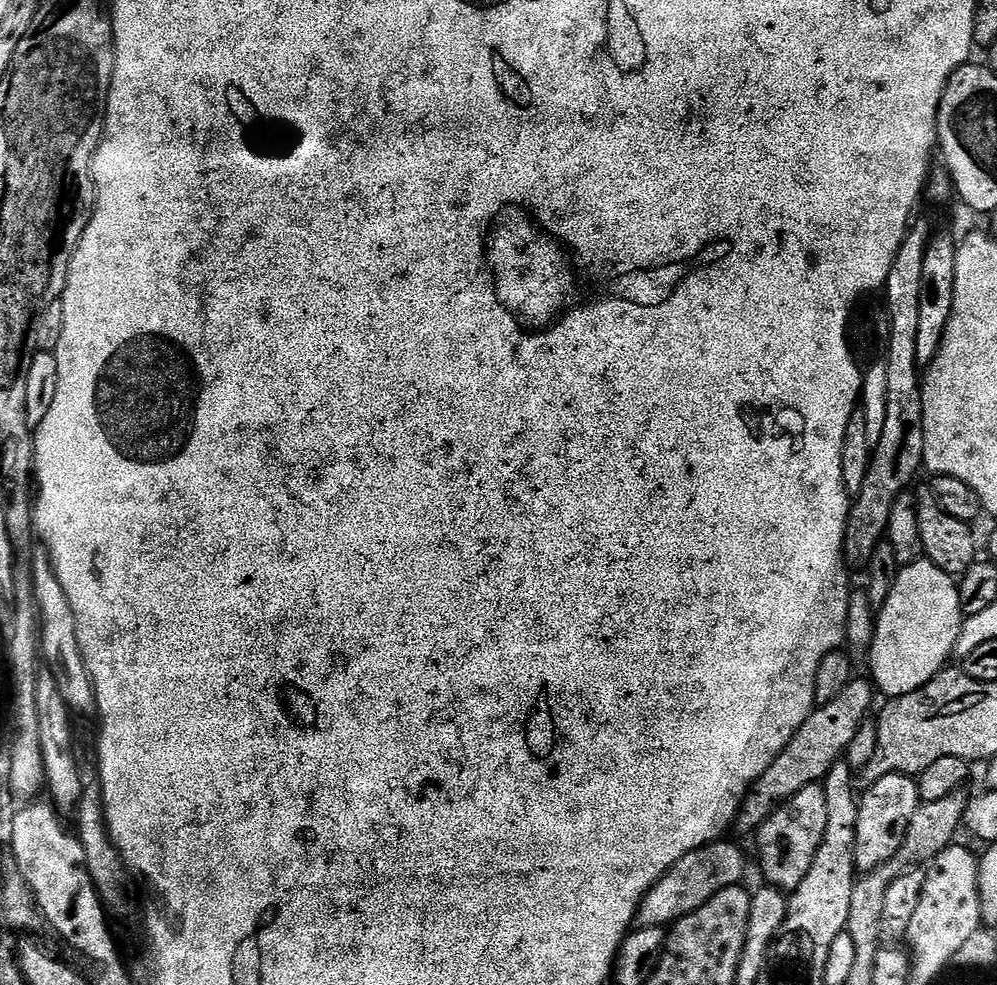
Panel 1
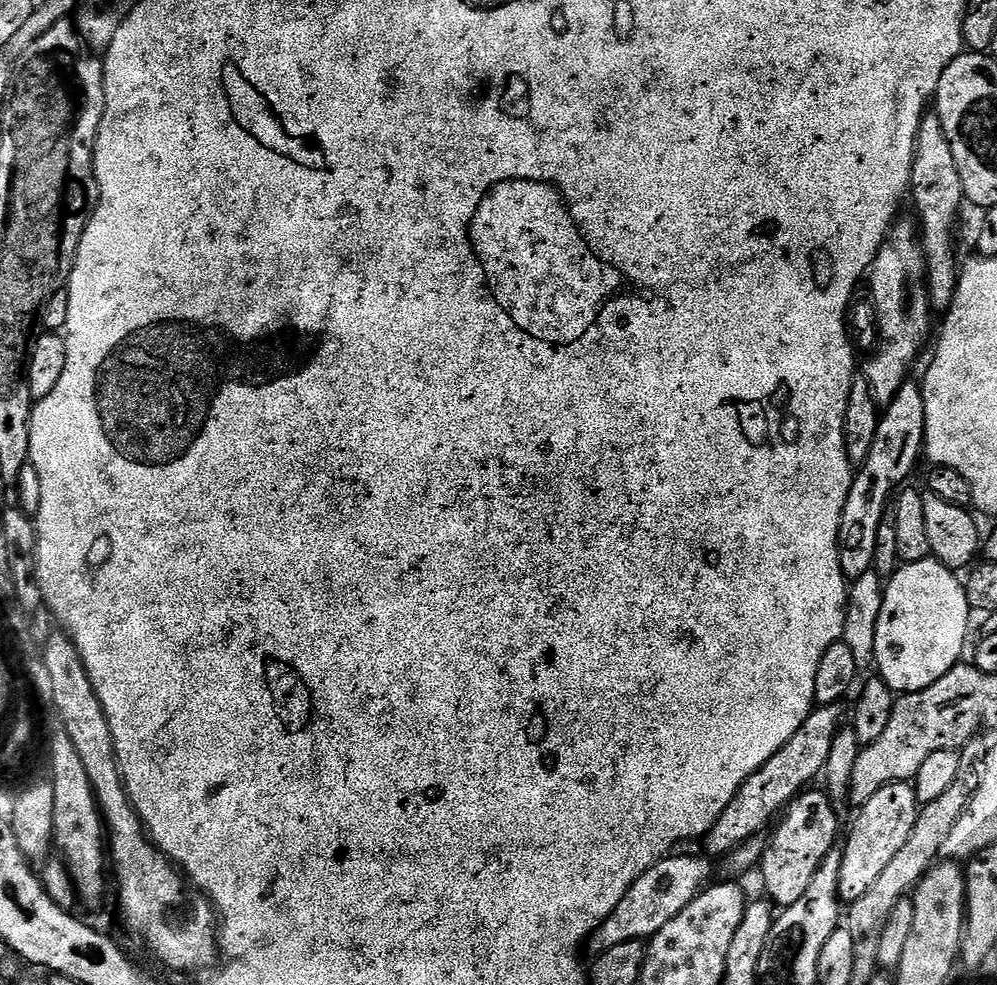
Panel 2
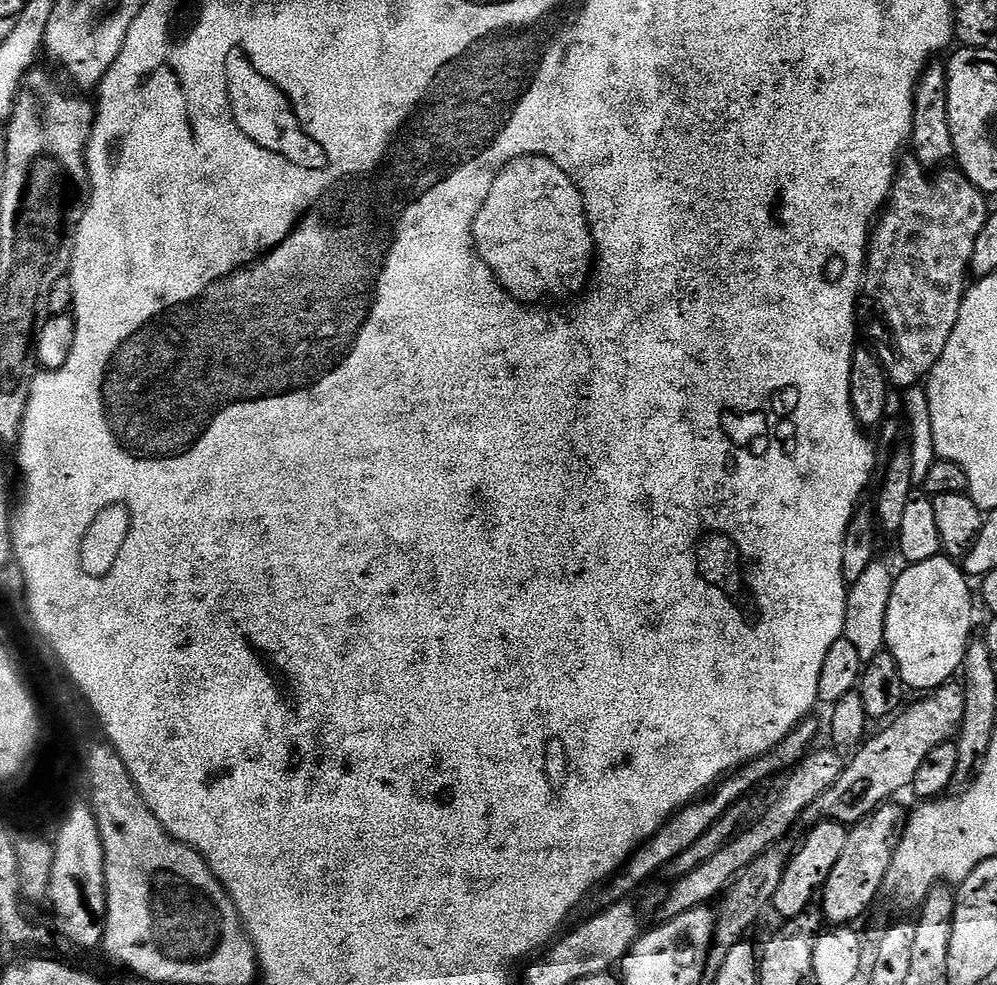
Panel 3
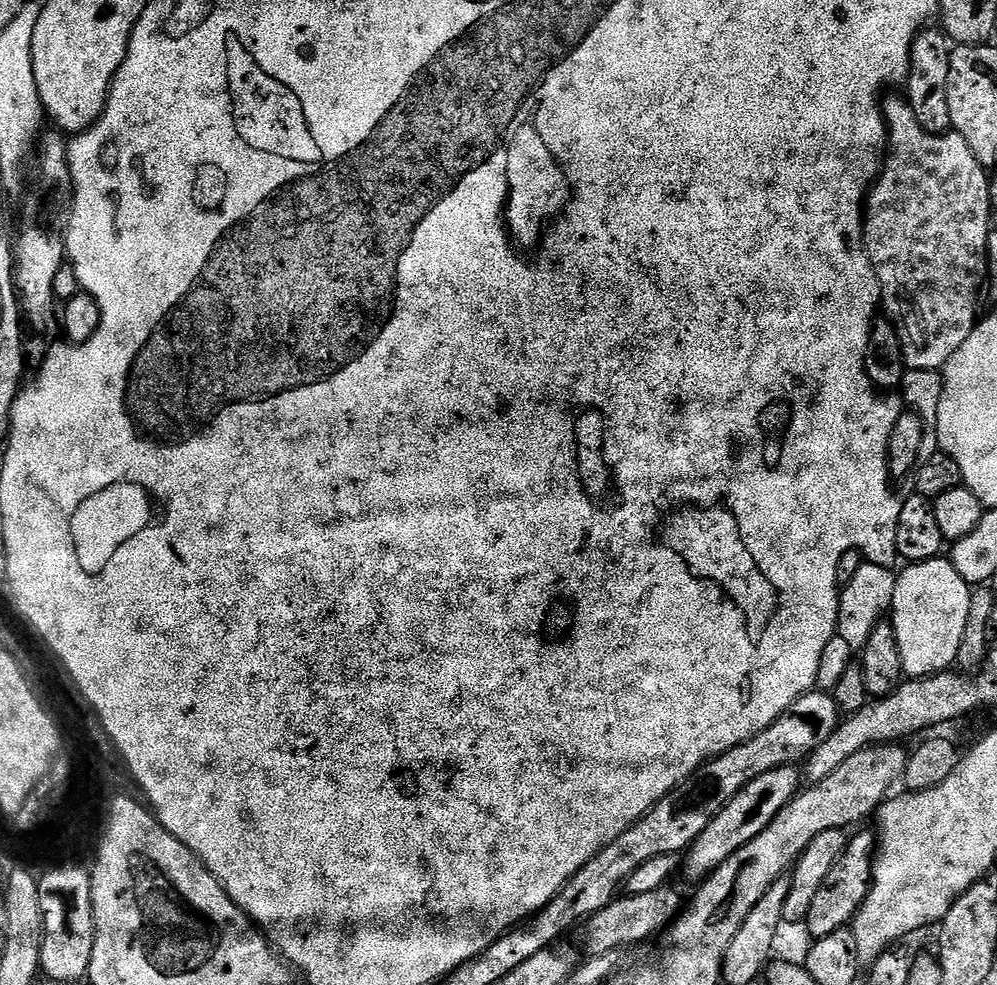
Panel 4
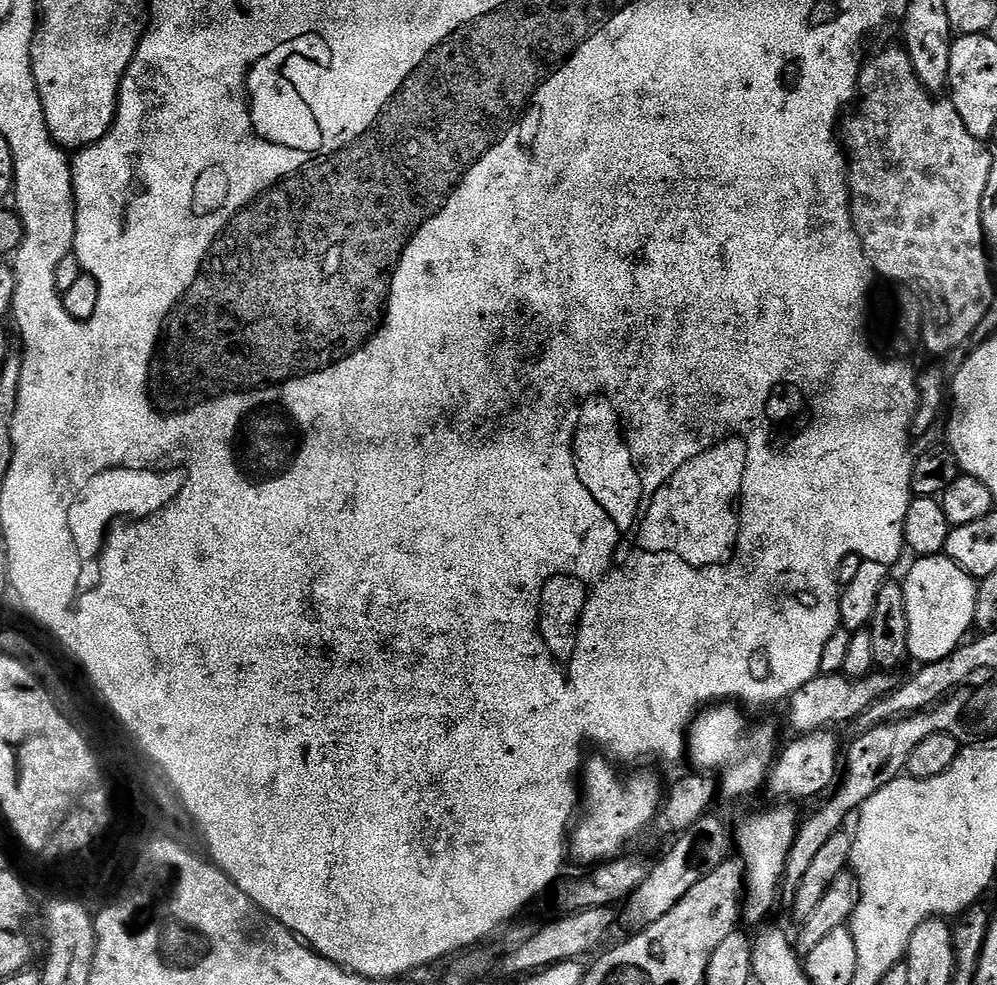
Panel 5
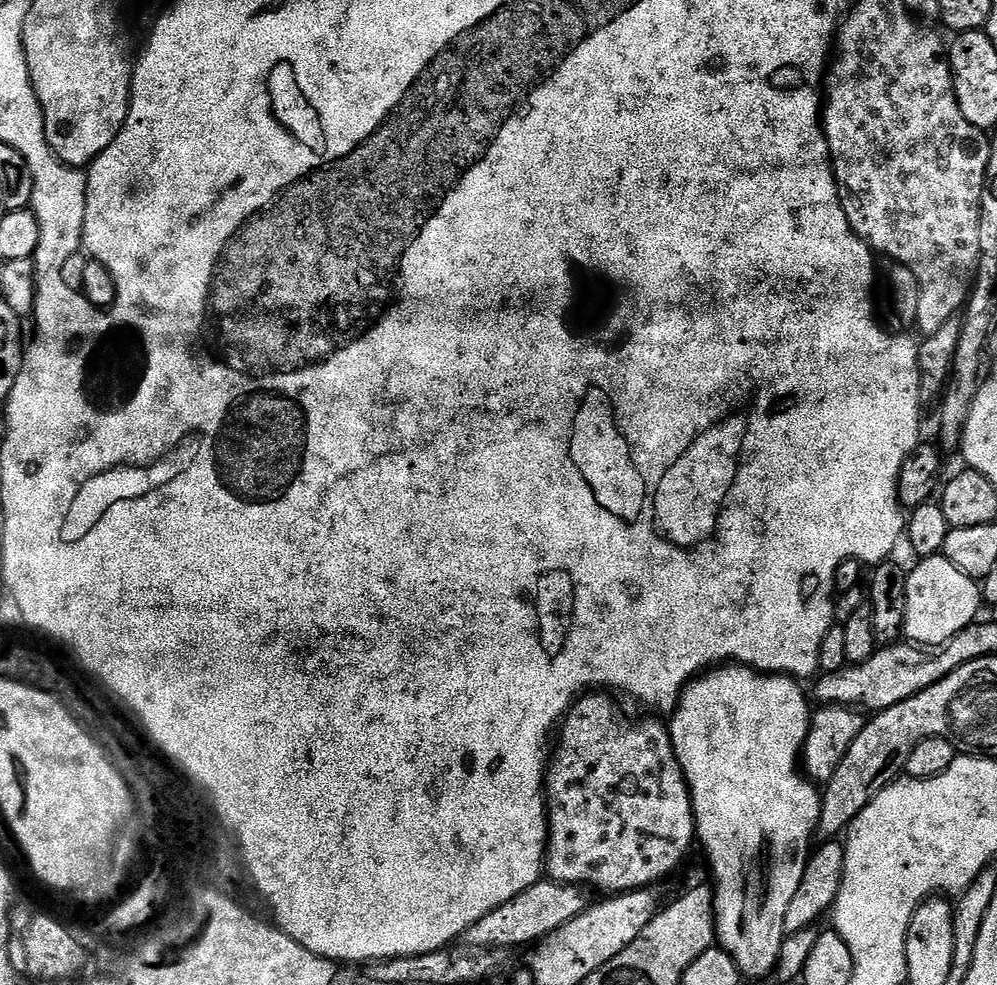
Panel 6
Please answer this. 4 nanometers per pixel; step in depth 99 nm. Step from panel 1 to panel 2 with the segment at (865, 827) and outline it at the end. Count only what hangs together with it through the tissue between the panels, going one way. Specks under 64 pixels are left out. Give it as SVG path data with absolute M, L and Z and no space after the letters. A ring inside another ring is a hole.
M894 782L890 786L882 786L882 790L878 790L878 794L870 797L870 802L859 805L856 817L852 820L852 829L847 829L846 839L843 841L842 847L842 870L838 870L838 894L841 901L845 905L858 902L865 894L874 886L874 882L878 882L878 877L886 870L887 864L890 863L898 850L902 850L902 846L906 846L906 842L910 838L910 830L914 830L914 822L916 815L920 813L920 803L916 800L916 789L908 782Z

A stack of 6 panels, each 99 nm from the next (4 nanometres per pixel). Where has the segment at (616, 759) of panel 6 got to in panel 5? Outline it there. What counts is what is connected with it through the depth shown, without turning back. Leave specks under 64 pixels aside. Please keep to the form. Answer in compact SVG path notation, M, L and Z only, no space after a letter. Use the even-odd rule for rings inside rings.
M599 759L583 765L582 811L570 832L571 859L589 866L617 859L631 840L657 823L662 807L662 788L660 792L659 782L650 773L636 770L633 776L619 776L607 759Z

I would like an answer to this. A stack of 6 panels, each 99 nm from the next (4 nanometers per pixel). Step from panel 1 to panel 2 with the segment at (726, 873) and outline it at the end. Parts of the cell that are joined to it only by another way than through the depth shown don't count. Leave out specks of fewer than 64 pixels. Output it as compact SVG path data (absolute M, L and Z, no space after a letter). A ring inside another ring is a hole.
M669 854L659 860L650 870L646 870L646 874L642 874L642 878L632 883L630 890L626 890L626 898L618 902L614 914L610 914L610 918L606 918L606 922L602 922L592 933L590 945L592 944L593 953L605 952L621 942L651 941L658 930L666 926L666 922L678 918L678 914L682 914L682 910L686 910L686 906L690 906L690 902L694 902L694 898L709 887L713 879L713 861L707 855L676 855Z

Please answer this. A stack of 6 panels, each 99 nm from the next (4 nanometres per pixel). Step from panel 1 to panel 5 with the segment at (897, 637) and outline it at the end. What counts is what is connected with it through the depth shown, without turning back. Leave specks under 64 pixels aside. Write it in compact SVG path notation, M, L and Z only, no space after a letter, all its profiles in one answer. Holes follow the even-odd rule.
M941 554L921 556L902 580L906 594L906 618L910 618L909 657L921 665L937 664L961 647L964 635L973 631L977 581L967 576L953 560Z

